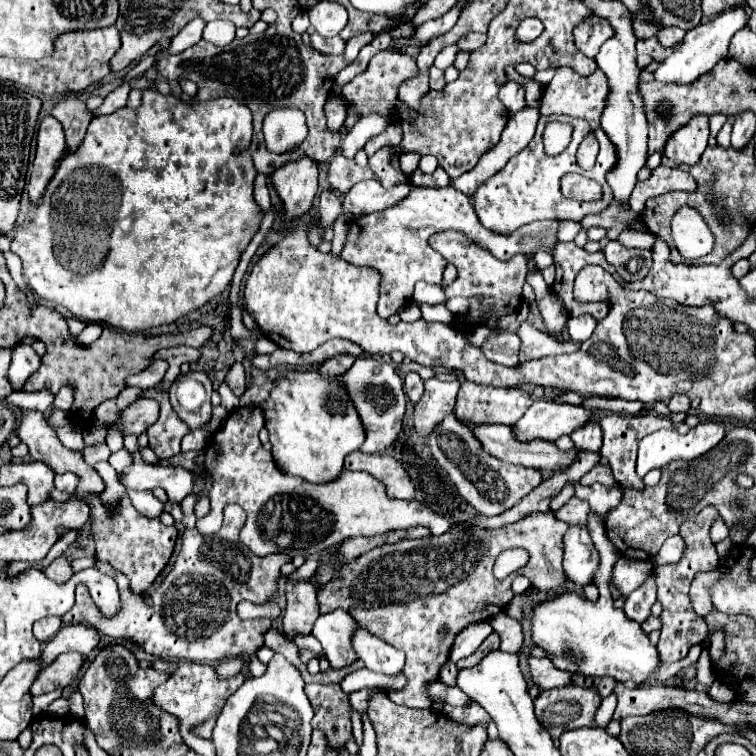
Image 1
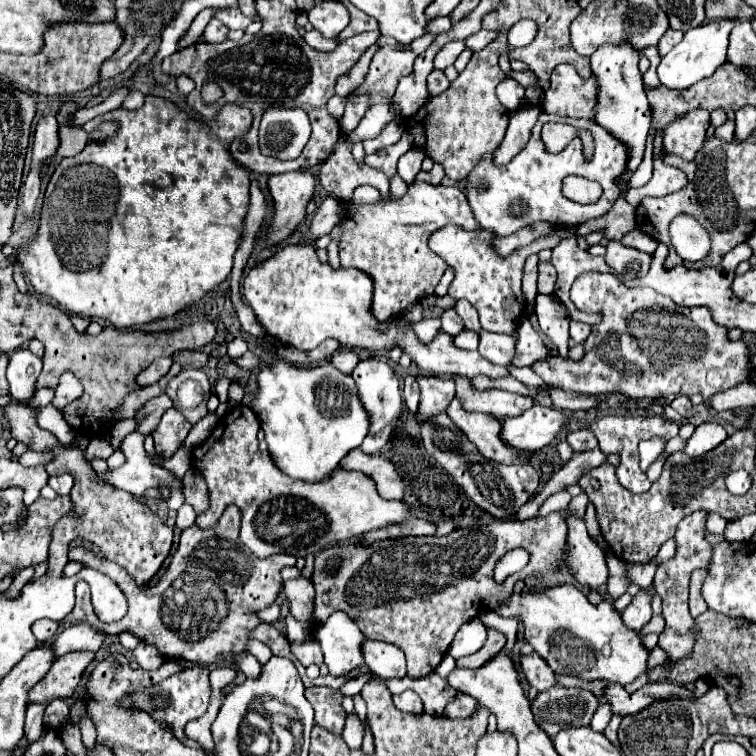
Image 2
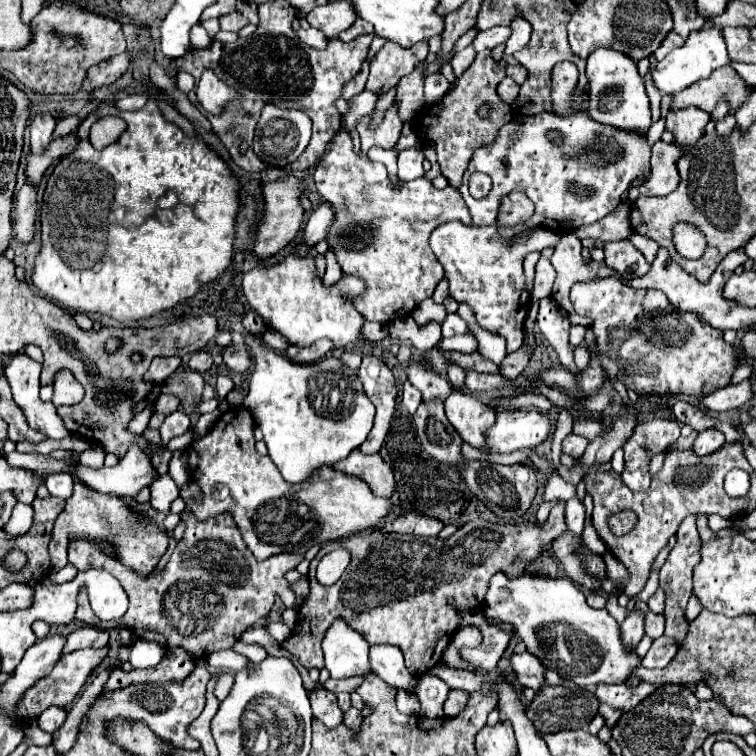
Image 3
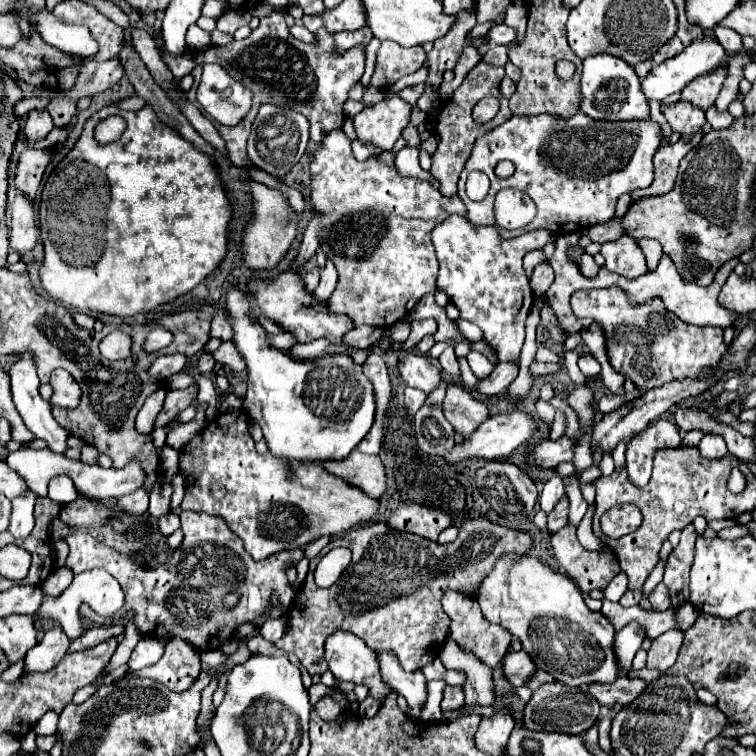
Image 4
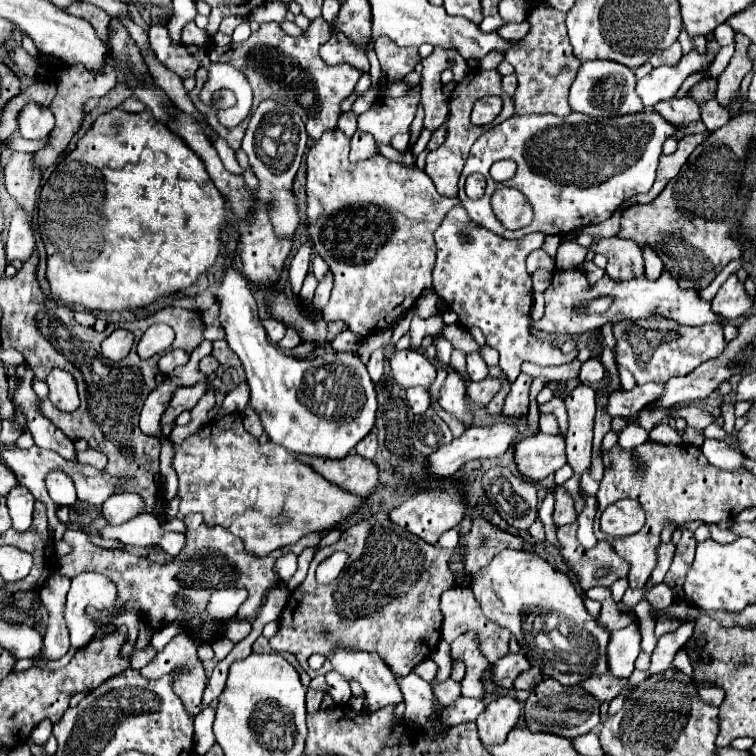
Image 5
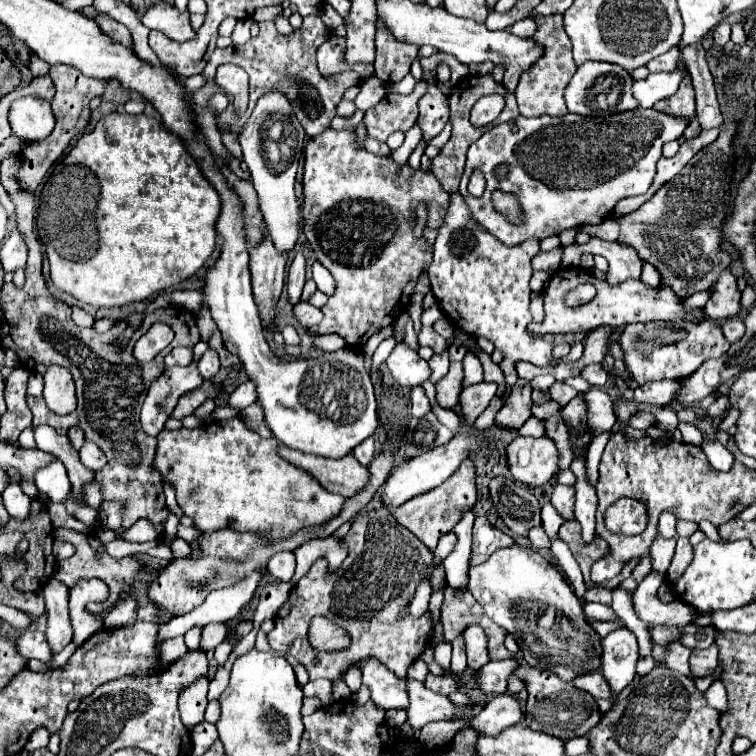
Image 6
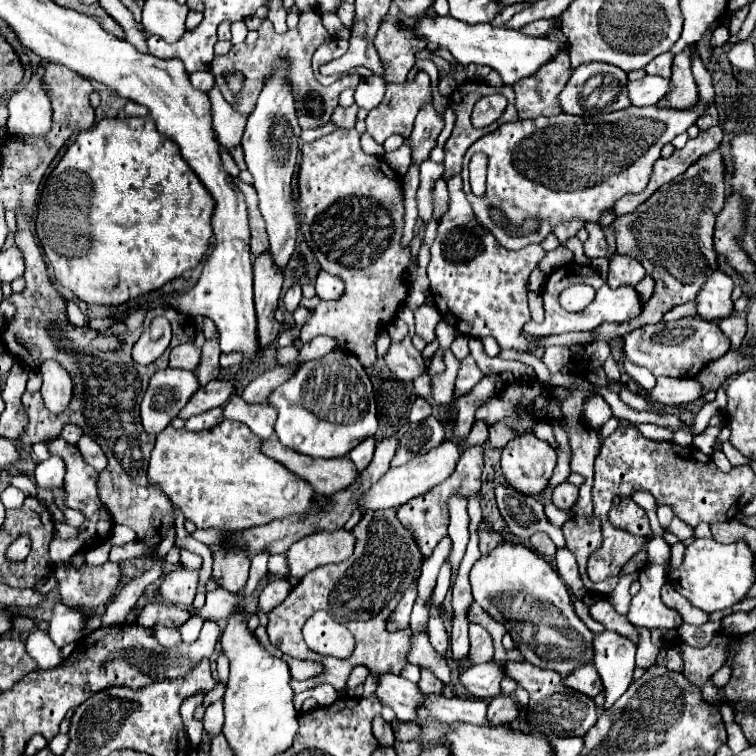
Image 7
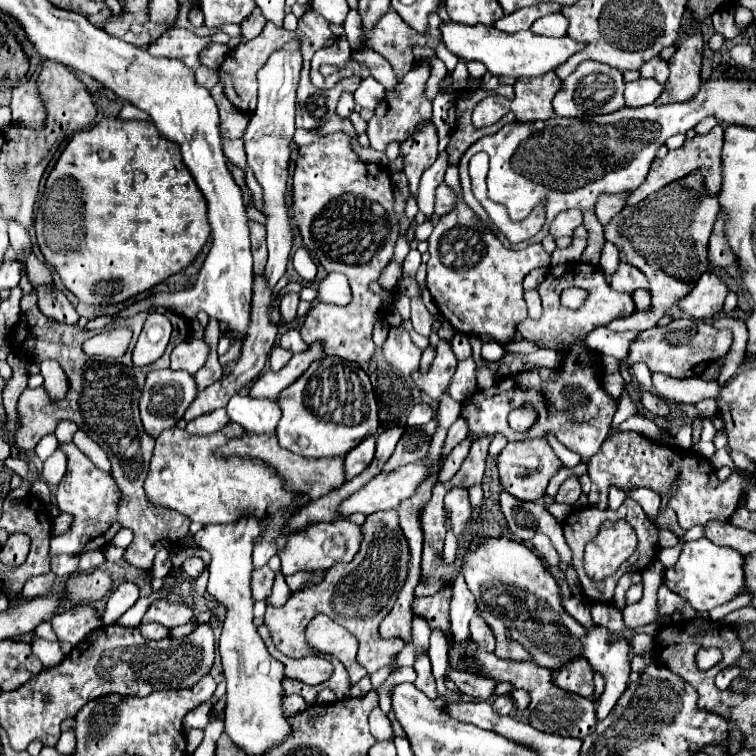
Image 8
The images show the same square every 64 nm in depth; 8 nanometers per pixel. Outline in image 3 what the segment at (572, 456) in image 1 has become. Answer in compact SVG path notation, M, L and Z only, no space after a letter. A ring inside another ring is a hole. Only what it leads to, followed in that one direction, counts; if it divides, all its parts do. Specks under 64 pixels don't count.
M456 390L452 392L452 396L448 396L444 406L450 424L460 432L464 442L484 454L490 454L486 444L486 430L496 424L496 412L482 404L476 396Z

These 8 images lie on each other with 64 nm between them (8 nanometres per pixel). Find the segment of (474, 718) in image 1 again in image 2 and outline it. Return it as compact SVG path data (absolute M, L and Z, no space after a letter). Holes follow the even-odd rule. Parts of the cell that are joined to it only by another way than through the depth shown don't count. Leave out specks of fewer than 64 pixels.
M458 694L456 700L452 700L452 704L446 706L444 716L448 716L448 718L468 718L468 716L474 716L478 712L476 708L478 708L478 704L476 704L476 700L472 700L472 696Z

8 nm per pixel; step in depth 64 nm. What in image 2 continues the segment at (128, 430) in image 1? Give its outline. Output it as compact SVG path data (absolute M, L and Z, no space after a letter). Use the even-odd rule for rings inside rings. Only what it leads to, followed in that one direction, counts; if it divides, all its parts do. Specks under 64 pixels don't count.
M162 394L162 396L156 396L156 398L150 398L134 416L134 420L138 422L138 428L136 432L140 434L150 434L152 428L156 428L156 424L160 422L160 416L162 412L166 412L166 408L172 406L172 400Z

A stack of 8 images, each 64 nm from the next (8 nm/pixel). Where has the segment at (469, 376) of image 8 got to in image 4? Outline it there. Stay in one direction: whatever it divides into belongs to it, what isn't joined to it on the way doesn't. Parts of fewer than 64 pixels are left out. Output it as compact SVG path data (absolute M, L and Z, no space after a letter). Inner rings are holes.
M468 352L468 364L472 368L472 372L478 376L478 378L486 378L488 374L492 374L494 370L494 364L480 352Z

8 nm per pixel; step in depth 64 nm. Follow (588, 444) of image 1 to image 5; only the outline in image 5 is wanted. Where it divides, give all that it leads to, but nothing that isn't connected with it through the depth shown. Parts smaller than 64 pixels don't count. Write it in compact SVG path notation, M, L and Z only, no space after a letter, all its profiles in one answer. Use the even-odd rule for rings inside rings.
M538 432L536 436L520 440L516 444L516 464L522 476L534 482L544 480L566 464L566 438Z

